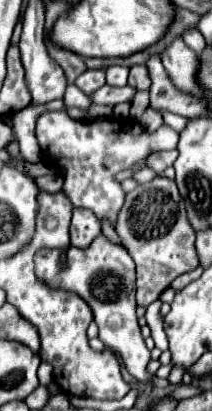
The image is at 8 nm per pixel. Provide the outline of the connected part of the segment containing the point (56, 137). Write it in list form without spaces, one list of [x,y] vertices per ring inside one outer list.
[[[53,111],[43,113],[37,119],[37,141],[41,147],[43,161],[49,165],[49,159],[53,167],[63,171],[63,193],[67,199],[71,199],[73,207],[89,209],[95,213],[99,221],[109,221],[113,227],[117,223],[119,207],[123,207],[123,187],[117,183],[115,175],[137,161],[145,159],[151,153],[157,153],[159,149],[175,149],[179,133],[173,131],[169,125],[159,127],[155,133],[149,133],[141,127],[139,121],[127,117],[117,119],[109,117],[103,121],[83,119],[77,121],[69,117],[65,111]]]

